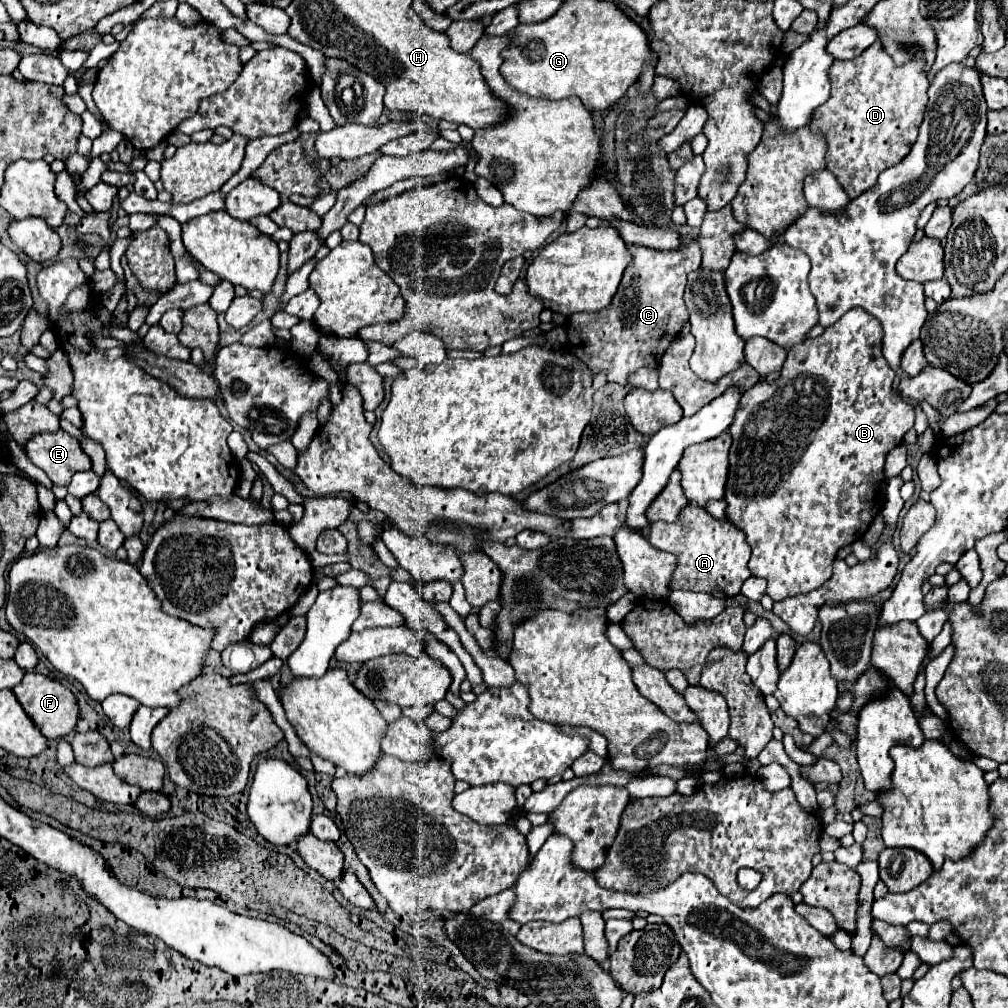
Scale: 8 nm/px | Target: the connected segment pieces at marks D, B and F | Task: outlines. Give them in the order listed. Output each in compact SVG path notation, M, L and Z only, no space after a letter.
M879 39L857 59L831 65L831 97L817 107L811 127L825 133L827 169L835 173L849 199L873 187L879 173L903 161L917 141L929 89L923 67L925 63L917 57L903 67L895 67Z
M851 309L847 311L835 325L827 327L823 335L815 339L807 339L793 347L787 353L785 365L781 369L781 375L773 381L759 381L755 387L745 391L739 399L739 407L735 413L733 423L729 425L729 433L733 437L733 445L729 451L729 475L727 475L727 485L725 485L725 519L733 523L735 527L745 531L745 541L751 547L751 559L749 559L749 571L755 577L765 579L767 585L767 595L773 601L795 597L795 595L805 595L817 587L821 587L829 575L831 575L831 565L835 561L835 555L841 547L851 545L861 539L861 535L867 531L869 523L879 515L883 501L885 501L885 477L883 477L883 463L887 453L897 447L903 441L903 435L913 427L915 421L915 411L913 405L903 401L895 391L893 391L893 379L895 373L893 369L885 363L885 357L881 353L881 325L877 319L873 319L865 309Z
M29 671L25 675L25 679L11 689L17 697L17 701L21 703L21 707L25 709L25 713L29 715L29 719L39 727L39 731L45 735L45 739L57 739L63 737L67 733L71 733L79 721L79 709L77 709L77 701L73 697L73 693L69 689L65 689L61 683Z

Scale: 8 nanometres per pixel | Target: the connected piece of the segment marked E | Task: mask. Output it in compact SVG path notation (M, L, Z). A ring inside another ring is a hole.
M63 429L55 433L33 435L33 439L29 439L23 449L27 457L39 469L43 469L55 485L67 487L73 473L91 469L91 459L81 451L77 439Z

